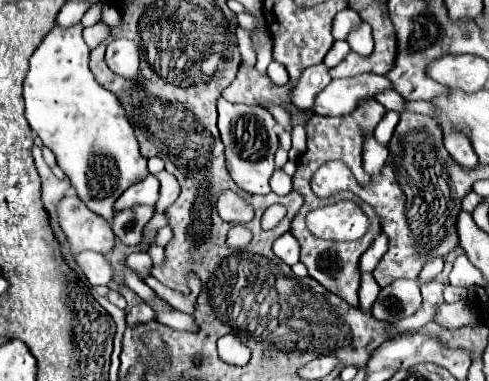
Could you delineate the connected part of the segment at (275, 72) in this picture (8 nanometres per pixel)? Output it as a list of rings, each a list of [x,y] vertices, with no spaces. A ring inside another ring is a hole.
[[[275,60],[269,64],[267,74],[269,74],[271,82],[273,82],[273,84],[277,84],[277,86],[285,86],[285,84],[289,82],[289,76],[287,70],[285,70],[285,66],[281,66],[281,64],[279,64],[279,62],[275,62]]]

